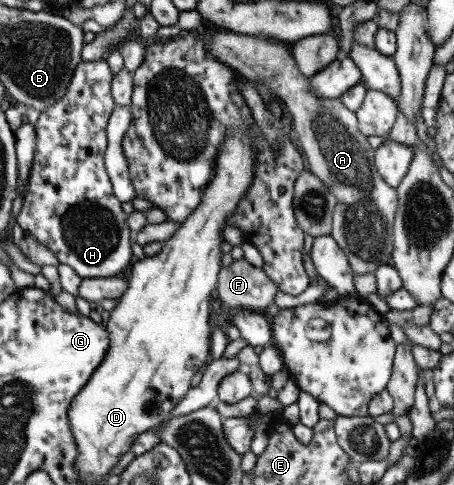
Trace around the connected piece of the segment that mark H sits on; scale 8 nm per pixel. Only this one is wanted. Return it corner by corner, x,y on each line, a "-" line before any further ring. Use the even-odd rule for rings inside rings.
105,58
98,61
81,61
76,65
66,91
54,105
39,113
35,123
35,152
26,194
21,197
21,209
16,223
24,236
33,237
40,245
49,249
60,264
66,264
84,278
117,276
130,265
132,232
127,226
127,215
122,212
120,202
114,197
107,176
103,153
107,144
105,127
115,105
110,95
113,75

